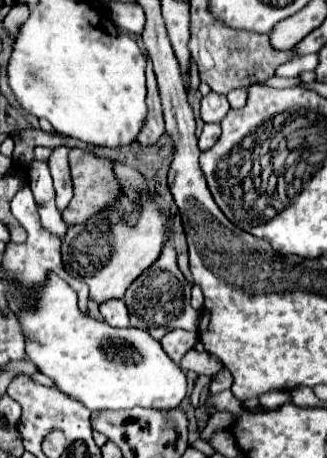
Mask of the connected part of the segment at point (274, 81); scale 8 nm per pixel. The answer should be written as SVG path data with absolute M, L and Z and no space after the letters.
M274 76L263 82L259 82L258 84L283 89L283 88L297 87L300 85L300 83L301 83L301 80L299 77L281 78L281 77Z

